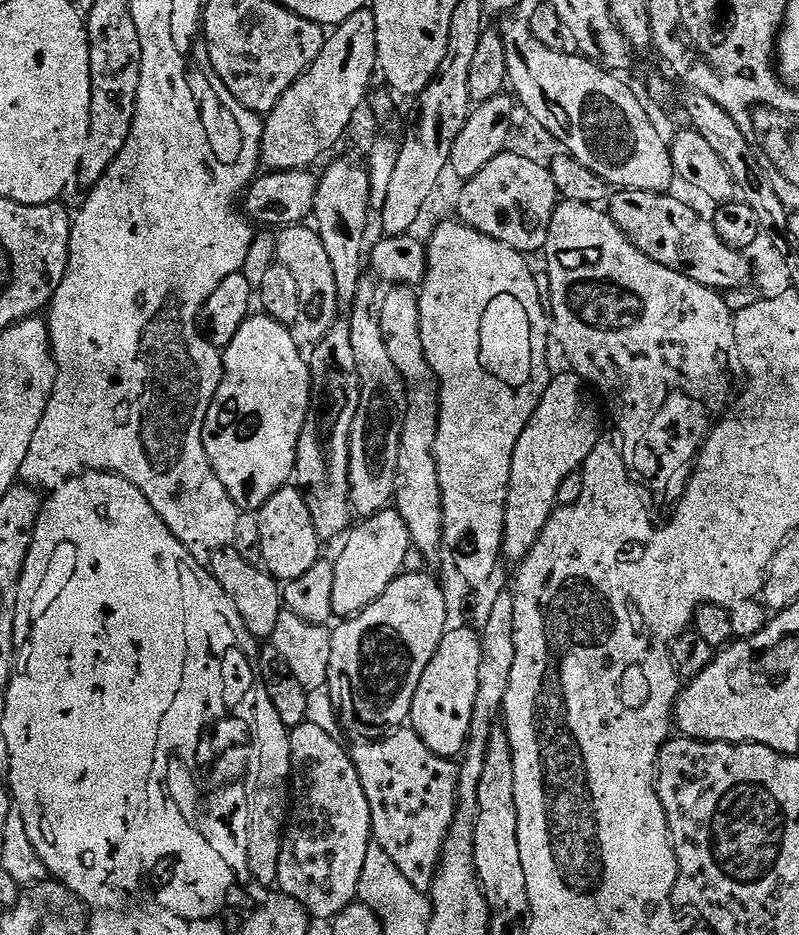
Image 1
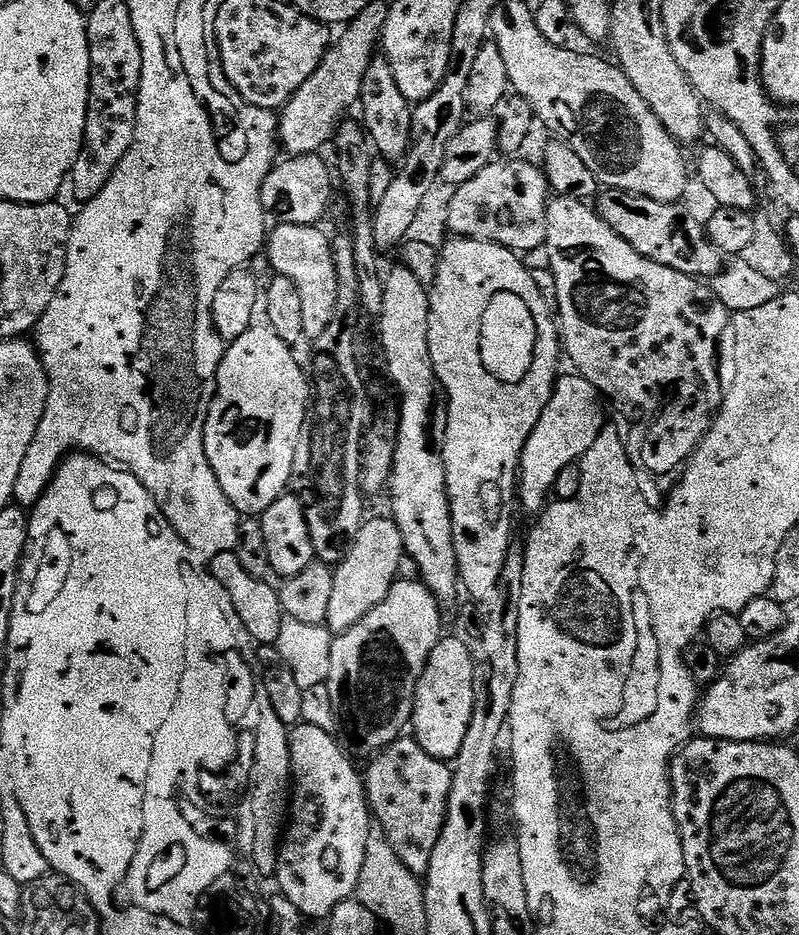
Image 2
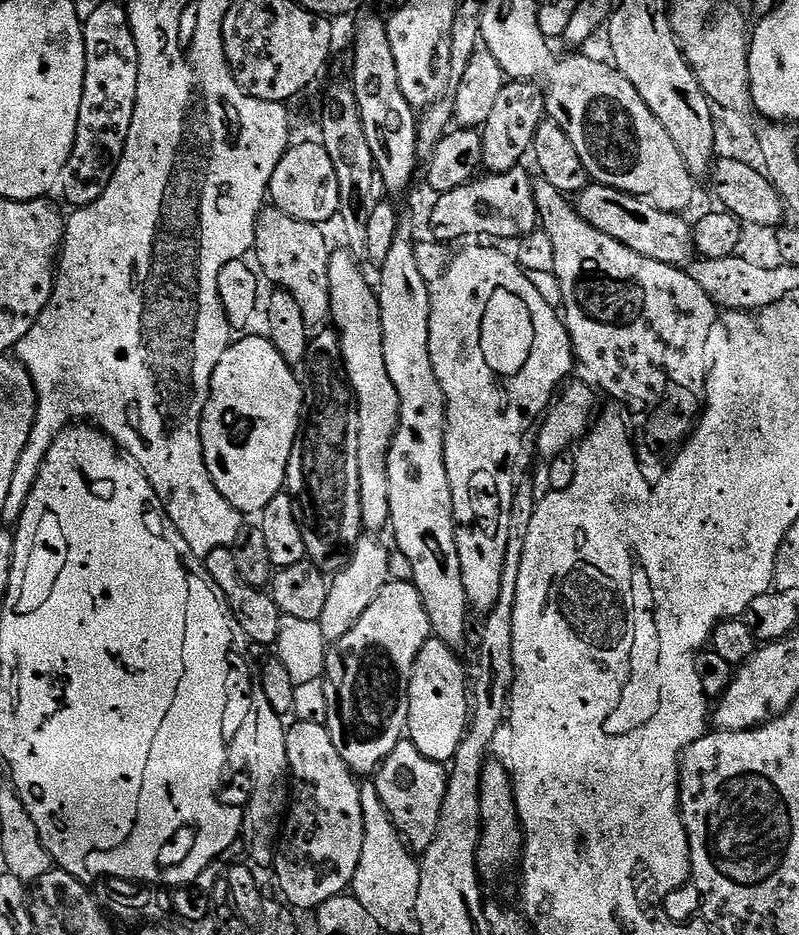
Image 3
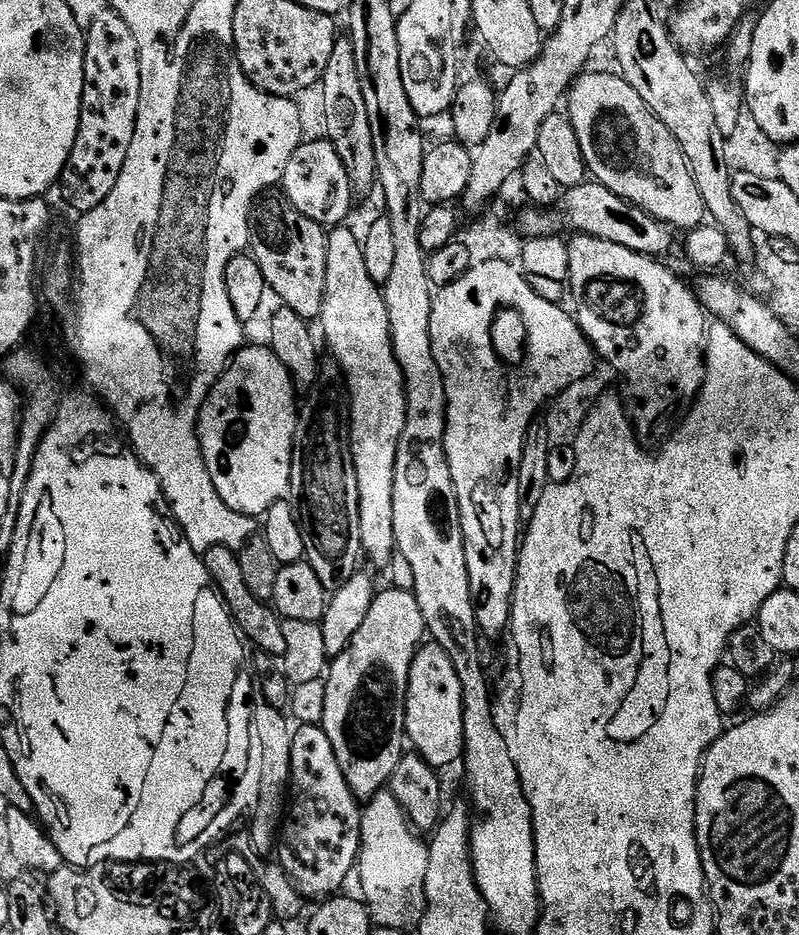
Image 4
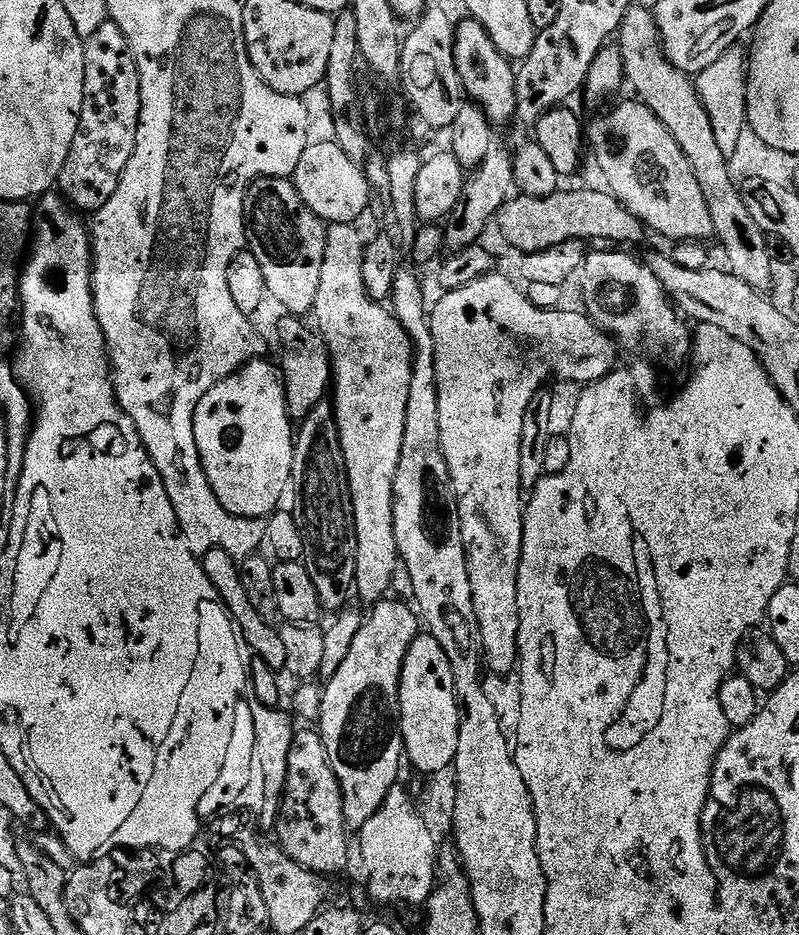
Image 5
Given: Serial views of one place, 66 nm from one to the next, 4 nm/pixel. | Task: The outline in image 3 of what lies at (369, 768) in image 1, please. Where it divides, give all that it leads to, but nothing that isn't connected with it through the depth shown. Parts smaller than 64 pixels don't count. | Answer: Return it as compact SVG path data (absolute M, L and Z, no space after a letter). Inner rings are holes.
M407 738L400 740L398 746L394 746L392 753L380 763L380 769L374 774L378 798L382 798L382 806L386 806L394 826L413 853L422 854L430 846L430 842L434 842L434 834L438 830L438 818L442 818L442 802L446 798L448 778L449 773L445 765L426 758L426 754L422 754L422 750L418 750L418 746L414 746Z

